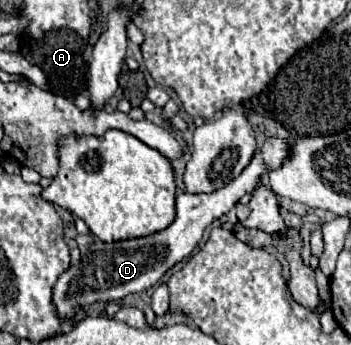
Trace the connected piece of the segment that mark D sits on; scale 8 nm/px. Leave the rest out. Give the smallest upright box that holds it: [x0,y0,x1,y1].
[53,138,289,322]

